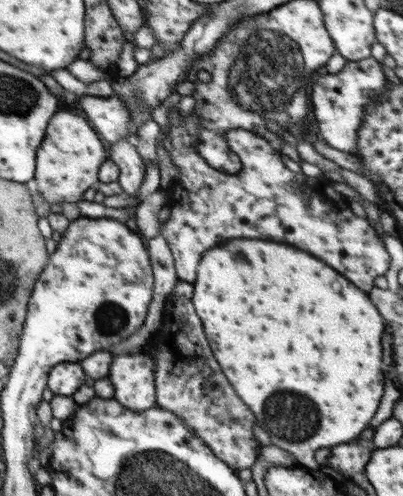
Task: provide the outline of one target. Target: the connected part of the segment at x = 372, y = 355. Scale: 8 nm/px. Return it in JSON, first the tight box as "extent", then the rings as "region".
{"extent":[194,239,384,468],"region":[[[234,239],[224,245],[207,249],[198,264],[198,279],[194,283],[194,305],[196,313],[202,319],[204,333],[207,341],[216,355],[221,370],[235,389],[238,397],[251,409],[257,419],[257,425],[262,427],[270,436],[272,445],[292,453],[299,465],[312,468],[316,466],[314,455],[322,447],[334,447],[340,443],[348,443],[350,439],[358,437],[368,421],[376,415],[376,409],[380,405],[382,393],[384,393],[384,371],[382,371],[382,345],[380,337],[384,333],[384,321],[382,315],[376,311],[376,307],[370,303],[368,295],[354,287],[348,279],[344,279],[338,271],[328,267],[316,257],[310,257],[308,253],[294,249],[290,245],[280,245],[272,241],[254,241],[254,239]]]}

